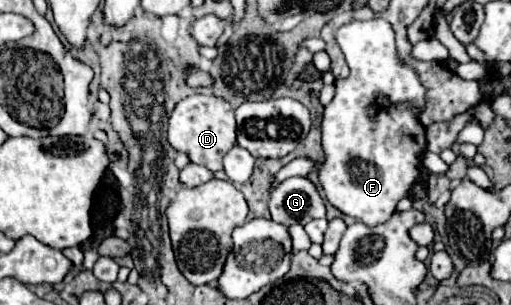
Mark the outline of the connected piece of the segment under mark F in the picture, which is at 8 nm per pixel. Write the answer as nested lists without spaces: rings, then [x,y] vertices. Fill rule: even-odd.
[[[344,25],[336,31],[336,41],[346,57],[350,67],[350,75],[346,79],[336,79],[336,95],[326,105],[322,117],[322,149],[324,149],[324,163],[318,171],[320,187],[324,189],[326,199],[340,209],[342,213],[362,221],[364,225],[380,225],[388,221],[394,213],[396,203],[408,195],[412,185],[420,177],[422,155],[426,151],[426,129],[420,123],[420,113],[426,105],[426,87],[422,85],[418,73],[406,65],[394,53],[394,61],[388,61],[388,55],[374,55],[370,47],[358,47],[358,43],[350,41],[350,31],[344,35]],[[384,95],[390,105],[380,107],[376,97]],[[368,105],[376,105],[376,113],[368,113]]]

